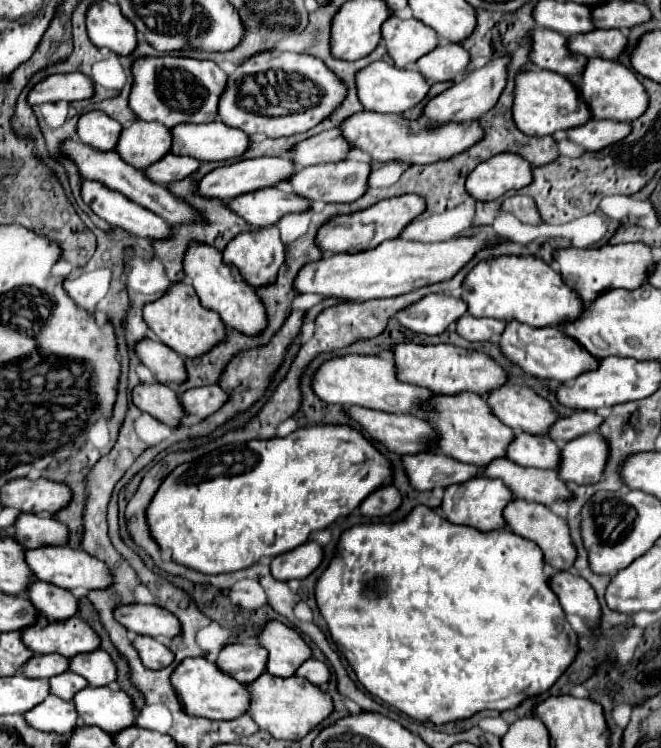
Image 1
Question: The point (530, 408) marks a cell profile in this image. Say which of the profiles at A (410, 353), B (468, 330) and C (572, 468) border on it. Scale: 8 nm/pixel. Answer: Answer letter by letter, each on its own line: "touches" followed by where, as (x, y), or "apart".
A: touches (496, 389)
B: apart
C: apart

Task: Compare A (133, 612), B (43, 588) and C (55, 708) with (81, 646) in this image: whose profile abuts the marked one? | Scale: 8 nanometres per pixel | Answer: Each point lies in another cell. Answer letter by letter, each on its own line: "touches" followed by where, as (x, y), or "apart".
A: apart
B: touches (57, 620)
C: apart

